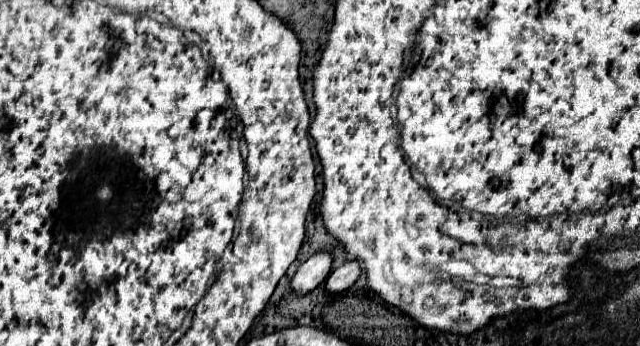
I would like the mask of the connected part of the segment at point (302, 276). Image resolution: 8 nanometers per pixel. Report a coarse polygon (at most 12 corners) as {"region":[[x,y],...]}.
{"region":[[319,249],[295,273],[295,293],[315,289],[331,271],[333,251]]}

